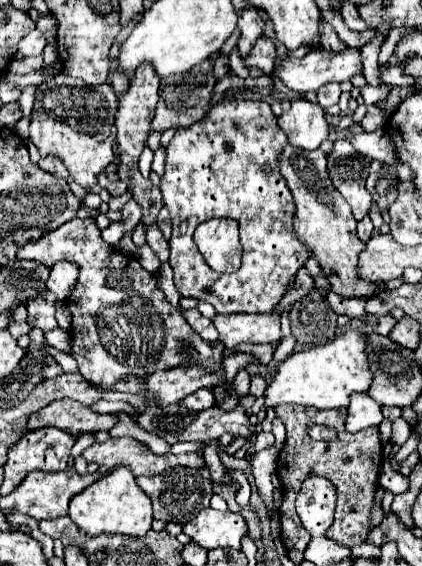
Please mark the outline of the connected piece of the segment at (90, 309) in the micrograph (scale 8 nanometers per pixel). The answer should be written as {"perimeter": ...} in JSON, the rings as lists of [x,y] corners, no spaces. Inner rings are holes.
{"perimeter":[[[73,218],[61,224],[39,242],[21,248],[17,258],[37,260],[49,266],[65,258],[79,266],[75,290],[65,300],[73,314],[71,356],[77,360],[79,372],[93,386],[113,388],[123,376],[147,376],[179,366],[199,366],[207,372],[223,374],[225,346],[221,342],[203,340],[185,322],[181,310],[167,302],[153,274],[145,272],[133,256],[101,240],[93,218]]]}

